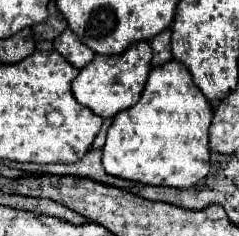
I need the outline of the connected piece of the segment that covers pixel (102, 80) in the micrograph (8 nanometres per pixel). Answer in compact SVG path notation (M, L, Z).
M135 42L123 54L117 56L95 56L79 76L73 80L73 94L79 104L87 106L101 118L113 118L117 112L133 106L147 82L151 70L151 46L149 42Z

